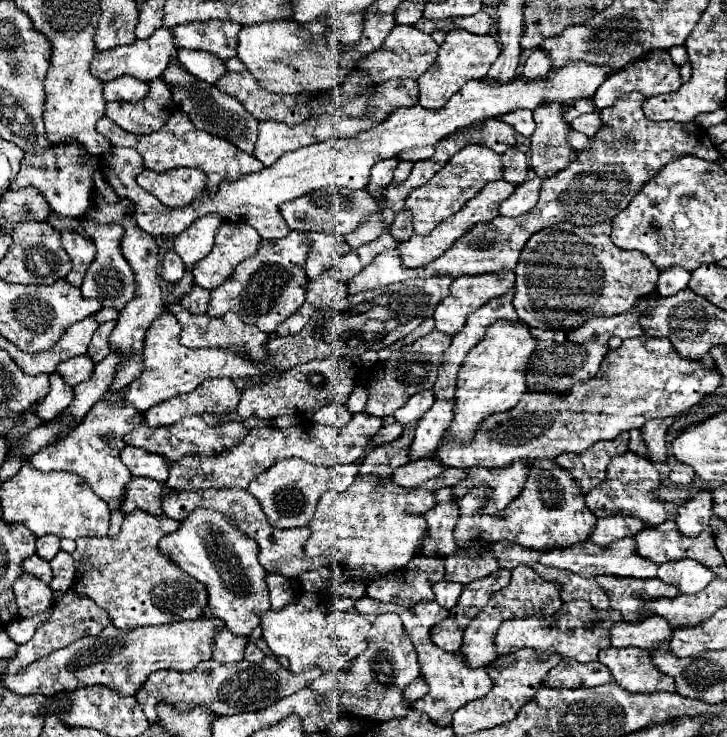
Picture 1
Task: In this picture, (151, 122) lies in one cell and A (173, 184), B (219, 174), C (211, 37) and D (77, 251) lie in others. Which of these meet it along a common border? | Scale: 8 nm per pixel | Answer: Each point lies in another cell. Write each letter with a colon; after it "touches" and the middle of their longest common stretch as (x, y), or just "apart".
A: apart
B: touches (161, 127)
C: apart
D: apart

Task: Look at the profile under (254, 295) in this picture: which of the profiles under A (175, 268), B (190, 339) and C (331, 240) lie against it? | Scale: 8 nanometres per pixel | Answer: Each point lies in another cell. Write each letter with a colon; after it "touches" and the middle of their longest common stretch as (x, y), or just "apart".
A: apart
B: touches (240, 319)
C: touches (307, 257)

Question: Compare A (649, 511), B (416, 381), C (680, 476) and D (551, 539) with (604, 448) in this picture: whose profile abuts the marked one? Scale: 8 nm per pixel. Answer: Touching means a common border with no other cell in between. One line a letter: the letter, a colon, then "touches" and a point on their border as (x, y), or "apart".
A: touches (606, 471)
B: apart
C: apart
D: touches (570, 475)

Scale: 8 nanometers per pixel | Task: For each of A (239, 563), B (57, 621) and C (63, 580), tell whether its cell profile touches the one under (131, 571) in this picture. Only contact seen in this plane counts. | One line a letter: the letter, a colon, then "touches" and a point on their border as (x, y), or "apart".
A: touches (178, 566)
B: touches (94, 603)
C: touches (74, 570)

